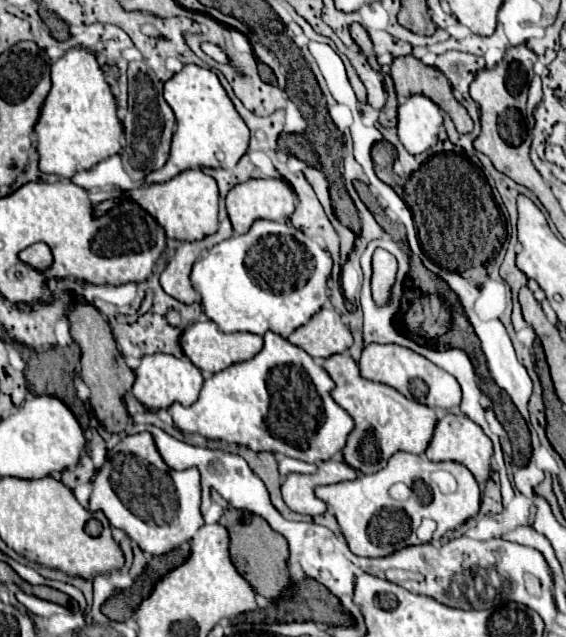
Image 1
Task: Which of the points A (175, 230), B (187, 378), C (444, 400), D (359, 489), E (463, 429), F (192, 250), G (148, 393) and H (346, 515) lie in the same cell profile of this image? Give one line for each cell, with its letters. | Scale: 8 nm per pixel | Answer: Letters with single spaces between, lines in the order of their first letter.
A
B G
C
D H
E
F

